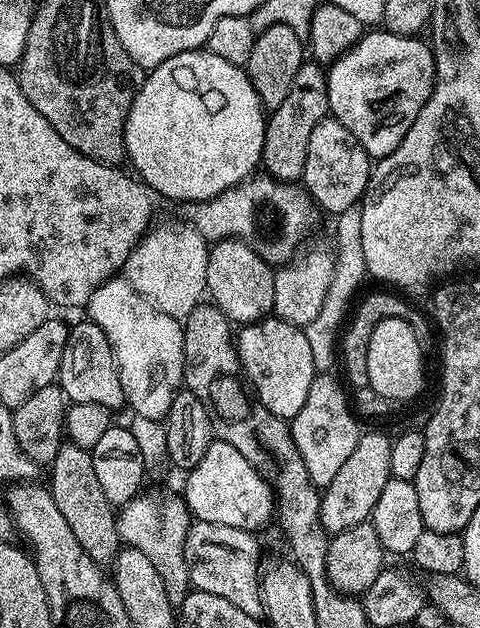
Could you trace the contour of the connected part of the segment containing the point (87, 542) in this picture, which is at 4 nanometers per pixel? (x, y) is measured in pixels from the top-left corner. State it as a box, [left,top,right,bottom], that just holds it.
[49,444,121,563]

